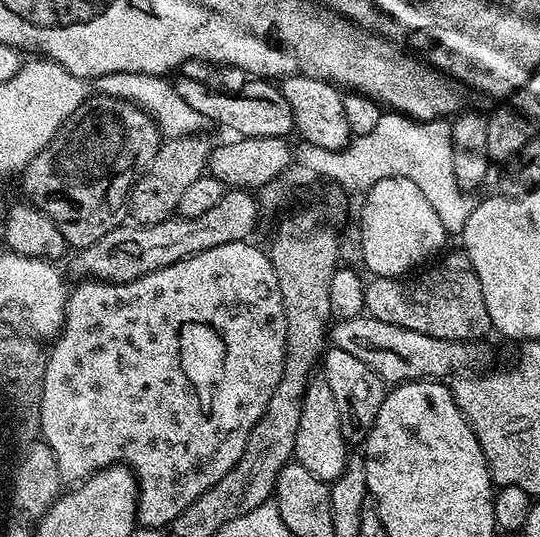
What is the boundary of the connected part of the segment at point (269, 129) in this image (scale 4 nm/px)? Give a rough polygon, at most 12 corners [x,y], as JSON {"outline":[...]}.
{"outline":[[177,81],[180,98],[238,138],[286,138],[294,119],[281,87],[243,92]]}

